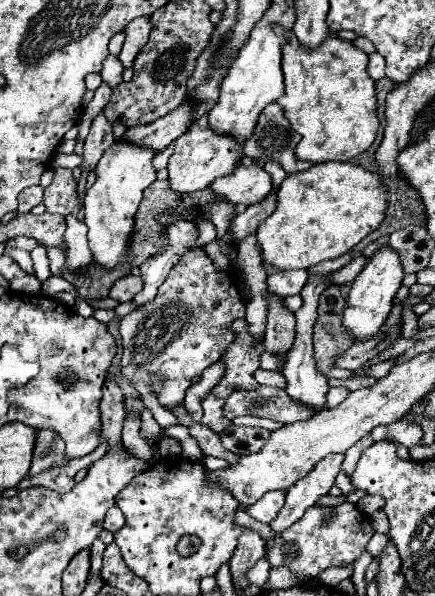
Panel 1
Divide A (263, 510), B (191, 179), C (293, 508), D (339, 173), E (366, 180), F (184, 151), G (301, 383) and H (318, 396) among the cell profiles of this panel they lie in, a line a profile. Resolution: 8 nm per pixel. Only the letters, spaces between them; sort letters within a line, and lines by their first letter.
A
B F
C
D E
G H

